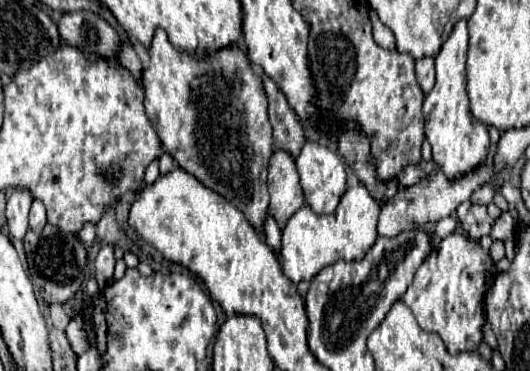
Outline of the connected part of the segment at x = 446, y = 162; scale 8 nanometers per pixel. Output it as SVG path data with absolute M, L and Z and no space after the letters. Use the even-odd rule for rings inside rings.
M459 21L451 33L451 37L443 43L439 55L435 57L435 69L437 69L437 81L435 87L425 95L423 101L423 113L425 116L425 137L431 143L433 149L433 161L439 165L439 169L445 173L449 179L459 179L461 175L471 173L475 167L483 165L489 155L489 133L487 127L481 121L475 121L475 117L469 111L469 99L465 91L465 59L467 59L467 23Z

